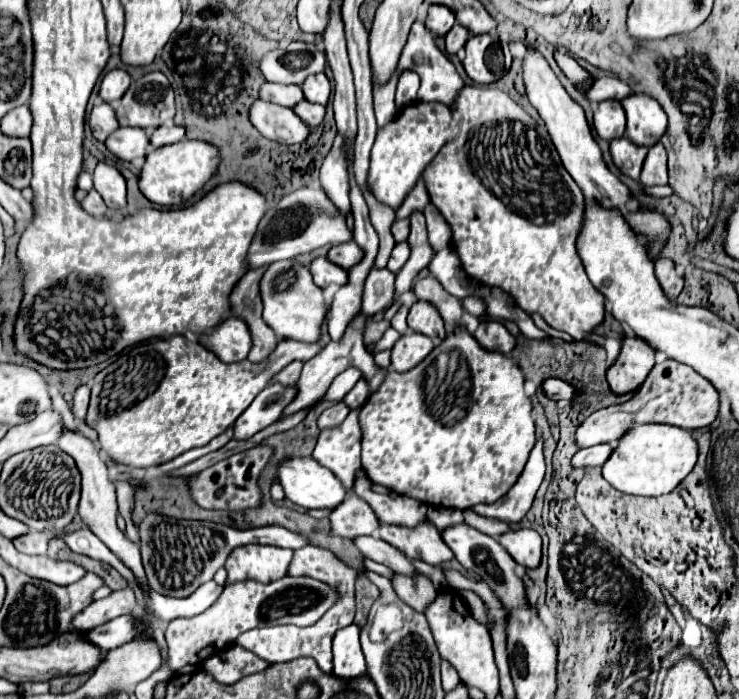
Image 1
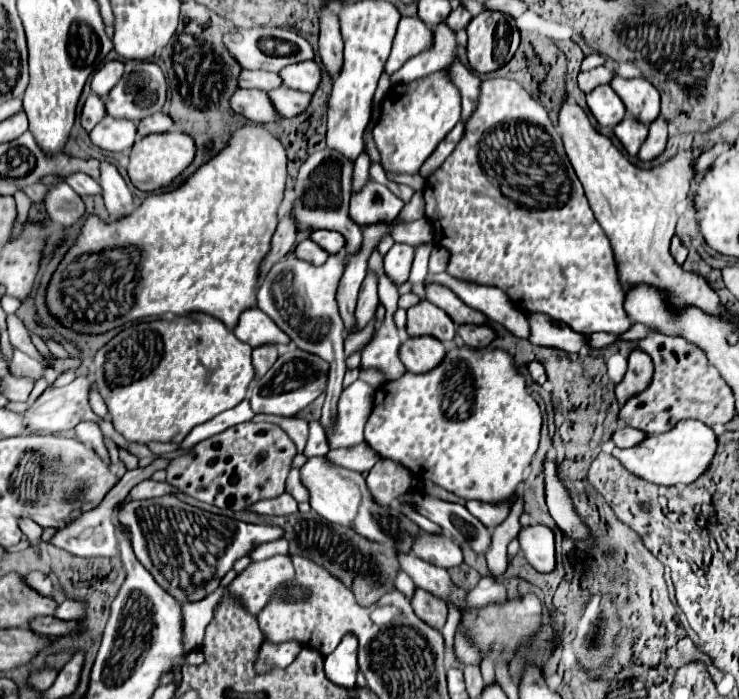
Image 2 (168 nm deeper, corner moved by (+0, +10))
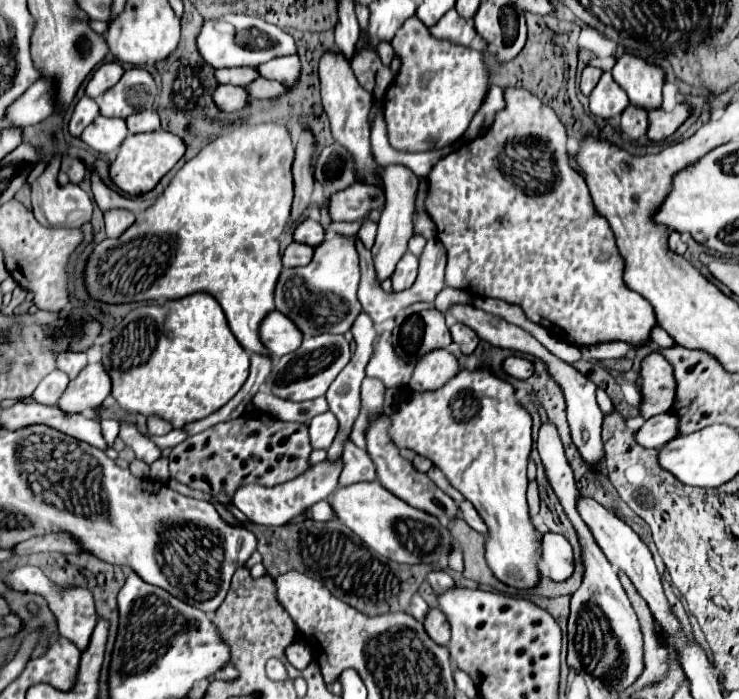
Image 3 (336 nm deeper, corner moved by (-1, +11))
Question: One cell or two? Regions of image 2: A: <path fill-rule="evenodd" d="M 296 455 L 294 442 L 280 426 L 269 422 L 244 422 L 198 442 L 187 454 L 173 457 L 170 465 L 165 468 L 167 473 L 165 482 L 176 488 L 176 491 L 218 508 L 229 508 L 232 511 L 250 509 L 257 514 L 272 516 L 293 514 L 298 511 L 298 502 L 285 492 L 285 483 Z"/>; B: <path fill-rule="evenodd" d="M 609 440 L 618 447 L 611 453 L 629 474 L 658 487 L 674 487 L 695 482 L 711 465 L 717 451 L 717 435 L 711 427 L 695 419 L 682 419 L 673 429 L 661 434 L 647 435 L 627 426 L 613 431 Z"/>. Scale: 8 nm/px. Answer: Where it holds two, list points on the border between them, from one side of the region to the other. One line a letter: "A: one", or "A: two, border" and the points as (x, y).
A: two, border (284, 490), (275, 497), (256, 501), (249, 508)
B: two, border (646, 434), (636, 445), (618, 448)

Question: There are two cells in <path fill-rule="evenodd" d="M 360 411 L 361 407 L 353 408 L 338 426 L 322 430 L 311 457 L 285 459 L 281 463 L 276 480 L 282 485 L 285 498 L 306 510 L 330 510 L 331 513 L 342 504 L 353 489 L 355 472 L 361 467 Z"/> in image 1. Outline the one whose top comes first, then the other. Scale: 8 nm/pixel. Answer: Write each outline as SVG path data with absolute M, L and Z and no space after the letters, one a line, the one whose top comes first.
M361 407L353 408L338 426L322 430L311 455L323 467L331 469L349 490L353 489L355 472L361 467L360 411Z
M312 457L285 459L277 470L276 477L277 482L282 485L285 498L306 510L330 510L333 513L350 491L331 469L323 467Z

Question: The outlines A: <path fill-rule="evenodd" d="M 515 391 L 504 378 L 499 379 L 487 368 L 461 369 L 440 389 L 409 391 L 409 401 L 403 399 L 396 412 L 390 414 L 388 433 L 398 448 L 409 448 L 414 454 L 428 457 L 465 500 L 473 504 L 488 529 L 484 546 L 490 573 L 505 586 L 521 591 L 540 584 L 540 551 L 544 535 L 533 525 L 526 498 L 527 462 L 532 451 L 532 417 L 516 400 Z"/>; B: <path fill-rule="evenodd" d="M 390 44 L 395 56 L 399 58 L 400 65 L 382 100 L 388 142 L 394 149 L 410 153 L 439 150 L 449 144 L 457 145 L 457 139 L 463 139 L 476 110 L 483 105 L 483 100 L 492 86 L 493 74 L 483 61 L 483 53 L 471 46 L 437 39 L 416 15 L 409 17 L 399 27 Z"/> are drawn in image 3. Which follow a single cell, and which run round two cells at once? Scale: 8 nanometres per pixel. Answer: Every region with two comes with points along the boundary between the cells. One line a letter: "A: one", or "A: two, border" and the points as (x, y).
A: one
B: one

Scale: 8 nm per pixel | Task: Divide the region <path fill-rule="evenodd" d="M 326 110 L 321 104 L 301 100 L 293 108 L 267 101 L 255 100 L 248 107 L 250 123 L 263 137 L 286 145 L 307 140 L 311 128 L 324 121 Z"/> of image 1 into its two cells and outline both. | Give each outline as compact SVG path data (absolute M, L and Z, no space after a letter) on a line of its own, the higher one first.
M259 99L248 107L248 119L260 135L286 145L303 143L311 134L310 125L302 123L293 108Z
M301 100L293 106L295 116L302 120L302 123L310 125L310 128L319 126L324 121L325 107L321 104L313 104L307 100Z

